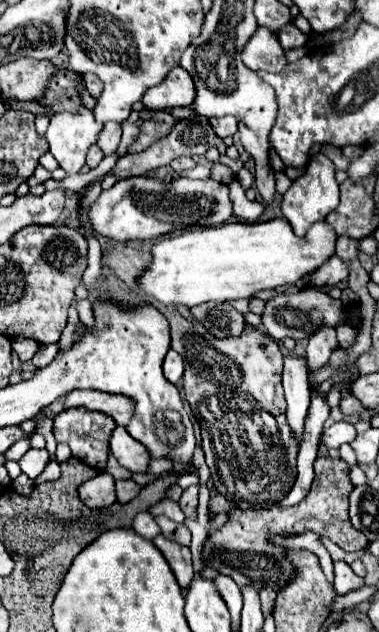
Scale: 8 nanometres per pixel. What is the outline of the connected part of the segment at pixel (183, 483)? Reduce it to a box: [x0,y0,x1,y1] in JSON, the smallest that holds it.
[170,471,199,490]

